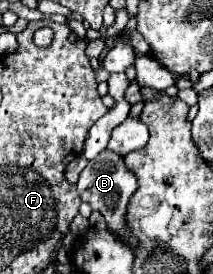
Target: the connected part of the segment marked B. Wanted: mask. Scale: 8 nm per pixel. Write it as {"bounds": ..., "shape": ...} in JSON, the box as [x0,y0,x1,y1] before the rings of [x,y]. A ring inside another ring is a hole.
{"bounds":[77,152,137,246],"shape":[[[101,152],[97,158],[93,158],[81,172],[79,182],[77,182],[77,190],[83,202],[91,204],[93,210],[99,210],[103,214],[103,218],[107,220],[107,226],[111,232],[119,232],[119,234],[127,234],[127,240],[131,242],[131,246],[137,244],[137,240],[127,232],[125,228],[125,206],[129,202],[129,198],[133,196],[137,188],[135,176],[125,168],[123,158],[117,156],[115,152]]]}

